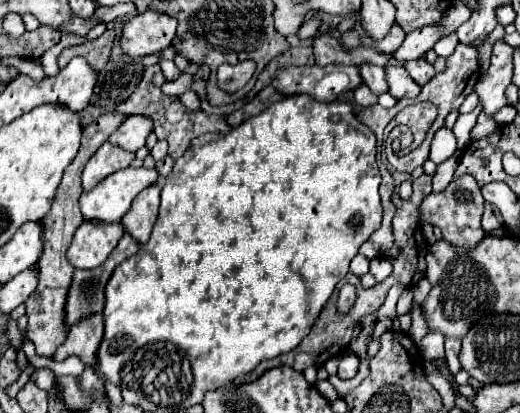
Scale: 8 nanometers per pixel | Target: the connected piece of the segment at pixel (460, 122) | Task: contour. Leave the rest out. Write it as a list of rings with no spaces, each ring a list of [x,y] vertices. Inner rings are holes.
[[[478,105],[474,111],[459,115],[454,127],[453,127],[453,133],[456,136],[457,140],[457,149],[459,151],[466,150],[466,147],[470,145],[471,139],[470,139],[470,131],[474,127],[477,121],[477,117],[482,111],[482,105]]]

